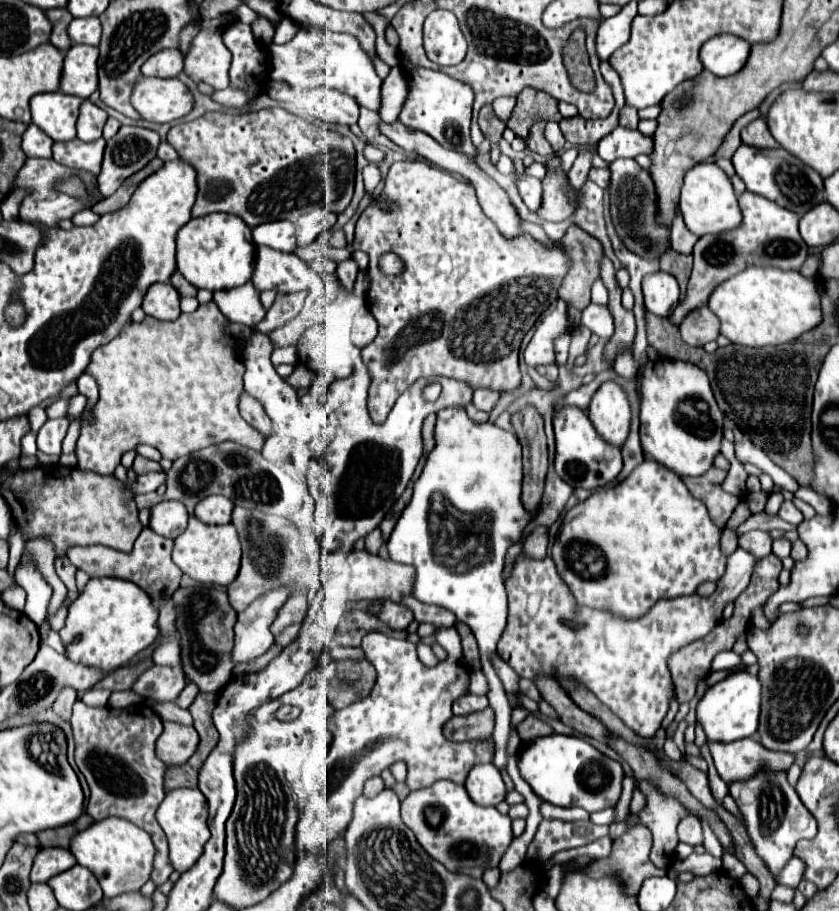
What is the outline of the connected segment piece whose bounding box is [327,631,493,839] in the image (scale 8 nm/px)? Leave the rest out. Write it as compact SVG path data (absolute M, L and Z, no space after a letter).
M377 631L363 637L361 649L377 669L377 683L367 697L329 717L329 731L333 735L329 761L337 781L329 781L327 839L339 837L349 825L353 801L363 793L363 783L369 777L379 775L385 767L391 767L395 761L407 763L407 787L413 791L429 787L439 779L463 785L473 765L489 763L493 759L493 743L489 739L453 743L441 733L443 725L453 715L453 701L465 695L469 685L469 673L457 659L445 659L435 667L425 667L419 661L413 643Z

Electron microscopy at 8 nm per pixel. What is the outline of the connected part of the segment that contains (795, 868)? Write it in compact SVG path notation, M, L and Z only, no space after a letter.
M793 857L793 859L789 859L789 863L785 863L785 867L779 871L777 883L797 889L799 881L801 881L801 877L803 877L803 871L805 871L805 863L803 863L801 859Z

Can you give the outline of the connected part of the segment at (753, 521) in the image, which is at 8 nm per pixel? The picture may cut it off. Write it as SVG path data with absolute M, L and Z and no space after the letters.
M757 513L757 515L751 515L751 517L737 529L737 535L745 533L745 531L749 531L749 529L759 529L761 531L773 531L774 529L778 529L789 531L796 530L797 526L781 521L777 515L771 517L771 515L765 515L765 513Z

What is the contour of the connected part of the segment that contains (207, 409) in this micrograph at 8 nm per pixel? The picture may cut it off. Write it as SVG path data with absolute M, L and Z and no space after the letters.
M211 301L199 305L193 313L181 313L177 321L157 321L147 317L143 323L129 323L121 335L117 335L109 345L95 349L87 371L99 383L99 401L91 407L91 419L83 417L81 433L77 439L77 459L81 471L93 471L99 475L113 475L121 463L121 455L135 449L139 443L157 447L163 459L179 459L193 451L223 441L235 441L249 449L261 451L265 445L265 435L253 429L239 415L239 393L243 391L243 361L225 345L227 333L223 325L227 319L221 315L219 307Z

